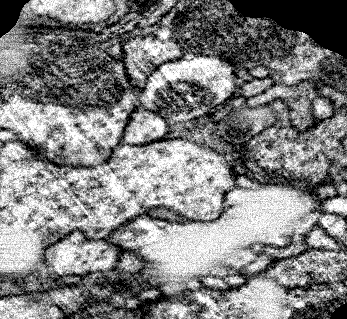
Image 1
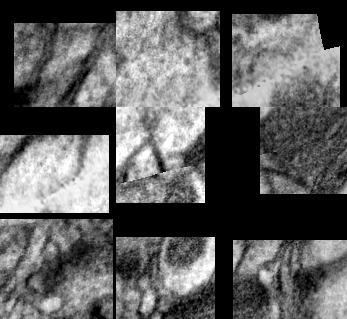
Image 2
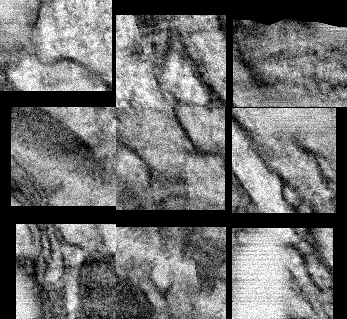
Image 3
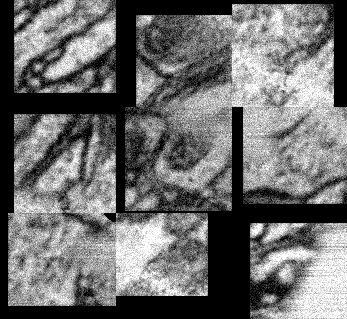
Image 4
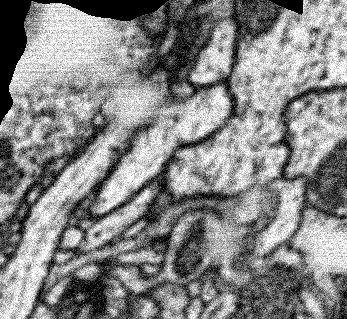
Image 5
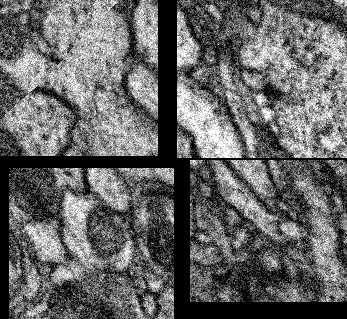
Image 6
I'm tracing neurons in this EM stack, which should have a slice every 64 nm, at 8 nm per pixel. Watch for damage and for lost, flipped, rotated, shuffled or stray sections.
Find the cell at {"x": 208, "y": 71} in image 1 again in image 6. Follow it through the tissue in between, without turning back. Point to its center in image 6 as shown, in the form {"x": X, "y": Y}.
{"x": 96, "y": 236}

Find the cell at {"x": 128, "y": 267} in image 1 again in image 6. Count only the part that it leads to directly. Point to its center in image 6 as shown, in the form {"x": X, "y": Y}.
{"x": 200, "y": 74}

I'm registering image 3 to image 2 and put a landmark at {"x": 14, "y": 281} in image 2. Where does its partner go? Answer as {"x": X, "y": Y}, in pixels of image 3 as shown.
{"x": 324, "y": 305}

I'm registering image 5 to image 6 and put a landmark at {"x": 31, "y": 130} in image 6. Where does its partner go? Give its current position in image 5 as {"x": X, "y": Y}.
{"x": 323, "y": 131}

